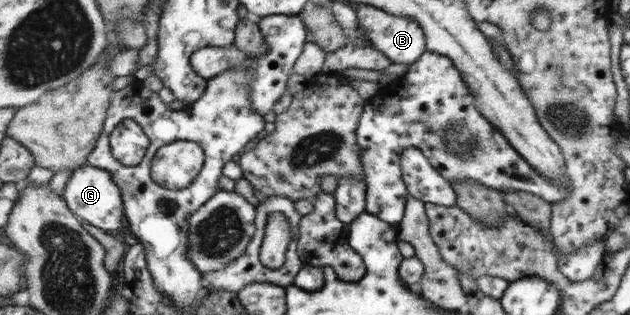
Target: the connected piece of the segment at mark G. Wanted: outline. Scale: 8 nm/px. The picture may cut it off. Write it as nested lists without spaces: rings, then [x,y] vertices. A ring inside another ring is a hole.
[[[87,163],[72,173],[64,188],[64,198],[68,207],[76,215],[91,225],[107,232],[118,233],[120,229],[129,228],[124,207],[124,194],[119,184],[113,179],[112,172]]]

